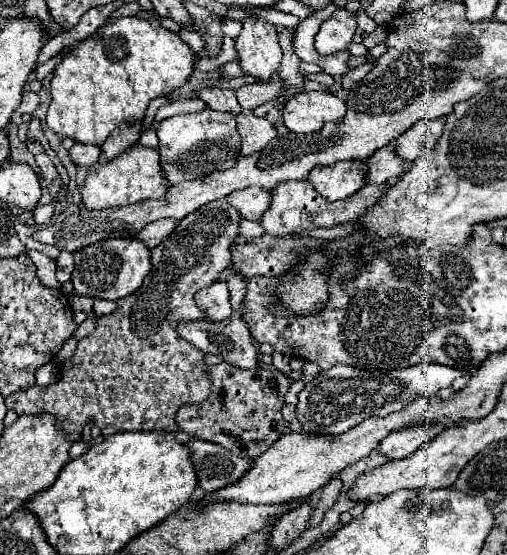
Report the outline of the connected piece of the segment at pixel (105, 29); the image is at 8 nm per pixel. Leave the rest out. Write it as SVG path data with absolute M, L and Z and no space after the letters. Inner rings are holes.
M118 18L106 26L102 26L94 36L76 44L70 54L66 54L56 68L52 70L52 104L48 108L46 124L52 132L72 138L82 144L96 144L102 146L110 132L118 128L122 122L136 122L140 120L150 100L162 94L172 94L174 90L182 88L194 68L194 52L182 38L162 26L154 28L144 18Z

